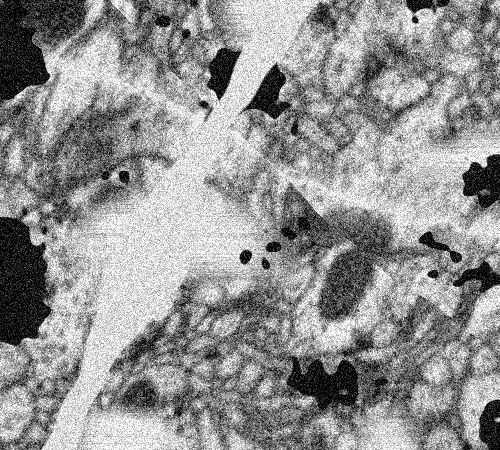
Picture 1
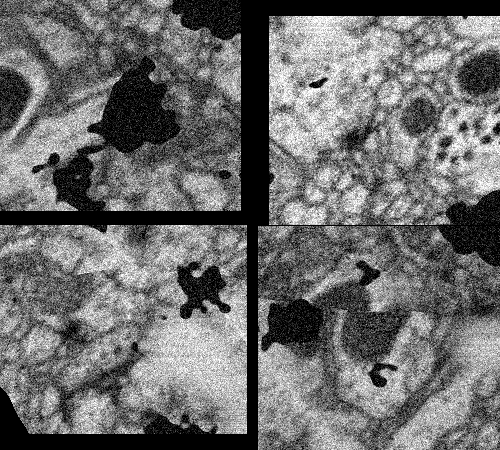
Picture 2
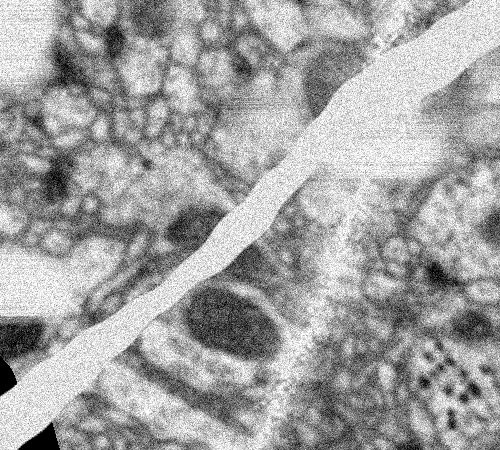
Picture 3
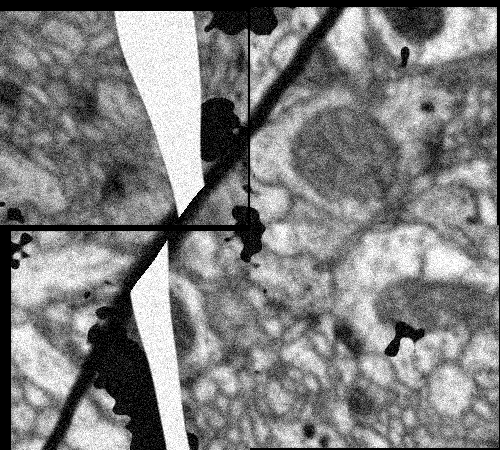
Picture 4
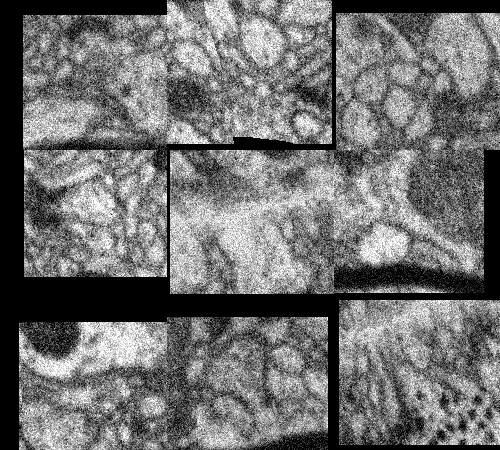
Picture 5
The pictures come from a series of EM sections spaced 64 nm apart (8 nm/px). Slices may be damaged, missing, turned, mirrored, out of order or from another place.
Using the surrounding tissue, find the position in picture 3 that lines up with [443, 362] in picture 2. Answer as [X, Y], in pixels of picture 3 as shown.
[214, 402]

